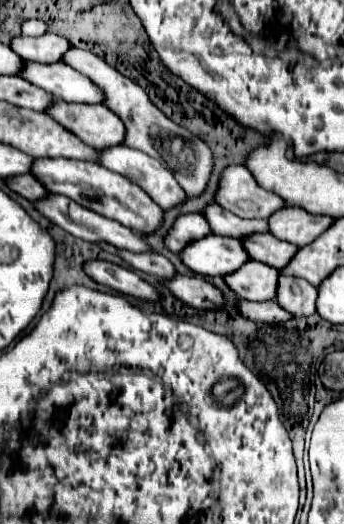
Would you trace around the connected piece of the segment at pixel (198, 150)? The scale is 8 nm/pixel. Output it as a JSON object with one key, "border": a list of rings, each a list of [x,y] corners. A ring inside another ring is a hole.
{"border":[[[71,47],[65,53],[63,61],[67,65],[71,65],[73,69],[77,69],[79,73],[87,75],[93,83],[97,83],[103,89],[103,93],[107,97],[105,105],[115,115],[119,115],[119,119],[127,127],[127,135],[125,135],[125,145],[127,147],[143,151],[143,153],[163,161],[165,167],[169,167],[173,171],[175,179],[179,181],[179,185],[185,189],[185,193],[189,197],[199,197],[205,191],[205,187],[209,183],[209,177],[211,177],[211,171],[213,171],[213,153],[211,153],[209,145],[201,137],[197,137],[191,131],[187,131],[185,127],[173,123],[165,113],[161,113],[149,101],[147,93],[135,81],[121,75],[115,67],[111,67],[105,59],[93,55],[91,51]]]}

